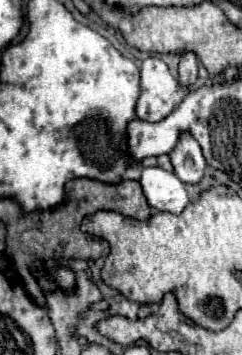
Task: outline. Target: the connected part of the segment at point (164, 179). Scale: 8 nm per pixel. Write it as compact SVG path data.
M144 167L140 185L148 205L154 211L168 211L178 215L188 205L184 183L174 173L168 173L160 167Z

